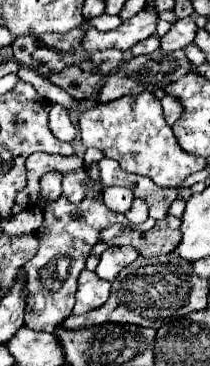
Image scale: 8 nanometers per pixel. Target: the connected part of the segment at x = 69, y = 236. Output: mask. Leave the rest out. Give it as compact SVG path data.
M103 195L93 199L83 199L81 203L71 203L67 197L59 197L55 201L43 201L43 223L37 229L35 237L39 239L37 255L23 265L27 275L27 311L25 325L33 331L53 333L55 325L71 315L75 303L75 289L79 273L85 267L87 257L91 255L93 245L99 241L99 233L115 223L127 223L123 213L111 211L103 203Z

